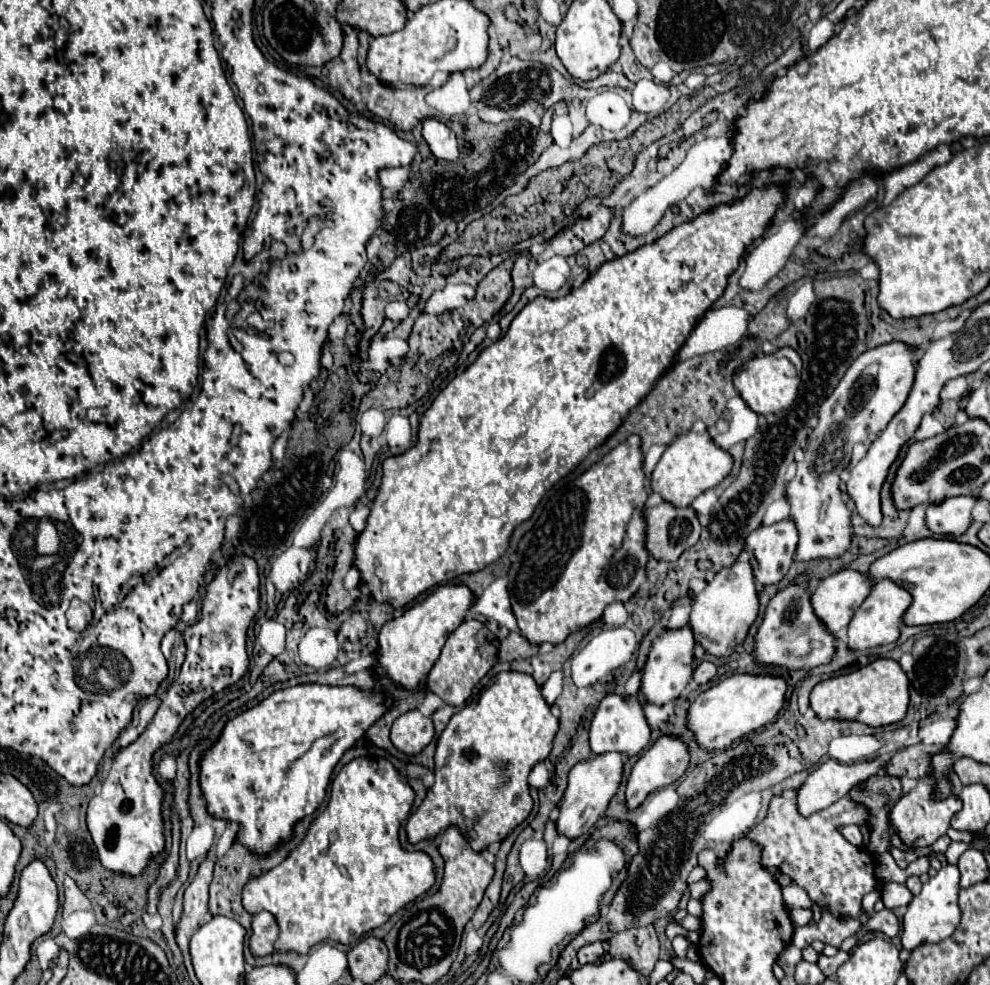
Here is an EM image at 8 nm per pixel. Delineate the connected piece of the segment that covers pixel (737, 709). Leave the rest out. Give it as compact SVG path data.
M735 673L697 695L689 709L689 727L705 749L725 749L737 737L773 721L785 703L785 693L787 681L781 675Z

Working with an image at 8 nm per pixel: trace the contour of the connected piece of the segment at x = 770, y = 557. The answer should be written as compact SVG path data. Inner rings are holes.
M791 519L777 521L773 525L761 525L745 539L745 549L755 561L755 579L761 585L779 583L795 557L797 529Z

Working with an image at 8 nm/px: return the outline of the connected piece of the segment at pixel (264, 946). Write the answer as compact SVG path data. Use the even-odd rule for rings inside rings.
M261 911L253 917L253 933L249 937L249 951L255 957L265 957L273 953L273 943L279 935L279 927L277 921L271 913Z

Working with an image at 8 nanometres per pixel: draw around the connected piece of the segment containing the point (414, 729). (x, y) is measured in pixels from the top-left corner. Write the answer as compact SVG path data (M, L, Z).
M421 711L403 713L391 727L393 745L405 755L419 755L433 739L433 721Z

